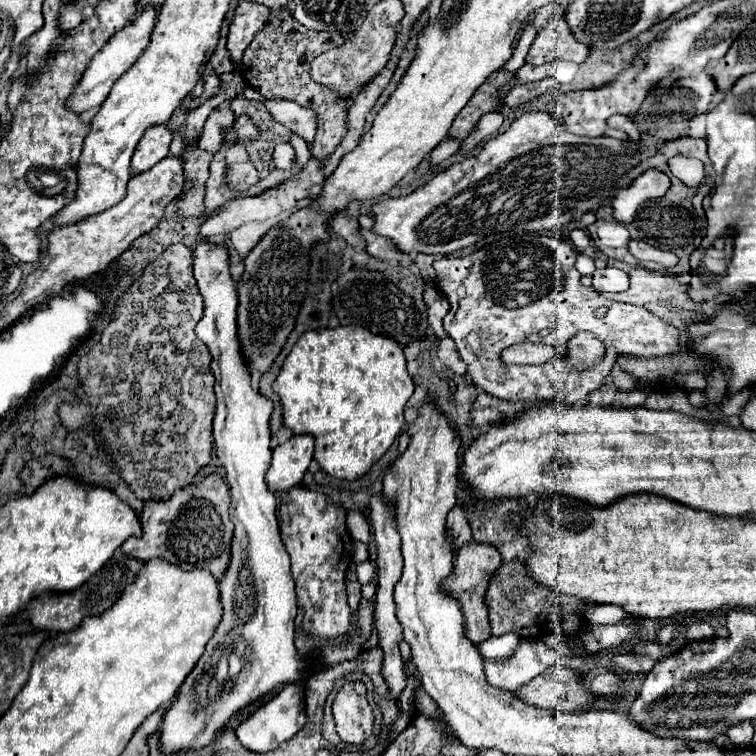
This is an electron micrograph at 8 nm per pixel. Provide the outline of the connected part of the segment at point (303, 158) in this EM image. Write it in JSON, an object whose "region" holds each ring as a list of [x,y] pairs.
{"region":[[[293,136],[291,144],[293,144],[293,148],[295,148],[297,162],[301,165],[305,165],[309,162],[309,159],[311,158],[309,146],[307,146],[299,136]]]}

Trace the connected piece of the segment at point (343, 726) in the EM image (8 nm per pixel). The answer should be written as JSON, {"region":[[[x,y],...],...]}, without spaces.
{"region":[[[359,680],[345,682],[339,698],[341,740],[349,744],[363,744],[369,736],[373,736],[373,726],[375,722],[373,710],[367,702],[367,686]]]}

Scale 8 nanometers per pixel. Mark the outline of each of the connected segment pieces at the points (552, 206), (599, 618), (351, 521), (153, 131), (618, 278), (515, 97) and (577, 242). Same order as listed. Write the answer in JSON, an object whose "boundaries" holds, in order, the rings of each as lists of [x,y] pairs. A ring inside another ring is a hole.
{"boundaries":[[[[525,112],[521,114],[503,134],[485,142],[477,156],[469,156],[463,162],[449,166],[447,170],[431,176],[423,186],[413,190],[409,196],[385,198],[373,204],[373,232],[389,238],[395,248],[403,254],[455,254],[463,248],[475,246],[479,240],[491,234],[523,234],[551,230],[579,220],[587,212],[595,212],[607,198],[613,208],[613,220],[619,224],[631,224],[637,208],[651,200],[661,198],[669,180],[657,168],[641,172],[629,186],[617,186],[621,176],[627,176],[639,162],[639,146],[633,146],[631,138],[615,140],[609,136],[587,138],[563,130],[549,112]]],[[[595,604],[585,612],[585,618],[589,624],[613,624],[613,622],[623,622],[625,618],[629,618],[629,614],[619,606]]],[[[349,512],[347,514],[347,526],[349,526],[349,532],[355,540],[361,540],[361,542],[369,542],[371,538],[371,532],[369,532],[369,522],[365,520],[365,516],[361,512]]],[[[157,124],[149,128],[135,148],[131,168],[135,172],[149,170],[151,166],[155,166],[159,160],[163,160],[169,154],[169,144],[171,144],[171,132],[167,126]]],[[[613,266],[597,268],[593,272],[593,288],[597,292],[621,292],[629,288],[629,276]]],[[[543,78],[543,80],[533,82],[533,84],[523,84],[523,86],[513,88],[503,102],[505,102],[507,106],[515,108],[515,106],[519,106],[519,104],[523,104],[523,102],[533,100],[535,96],[543,94],[545,90],[549,90],[549,88],[553,88],[553,86],[555,86],[555,80],[553,80],[553,78]]],[[[575,228],[569,234],[574,247],[584,249],[590,245],[590,238],[582,229]]]]}

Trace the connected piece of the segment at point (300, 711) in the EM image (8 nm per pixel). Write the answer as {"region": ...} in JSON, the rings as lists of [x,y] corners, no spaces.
{"region":[[[287,684],[273,700],[269,700],[265,706],[261,706],[255,714],[251,714],[241,726],[237,728],[237,738],[241,744],[251,752],[269,752],[277,750],[279,744],[291,740],[305,724],[305,702],[303,702],[303,686]]]}

